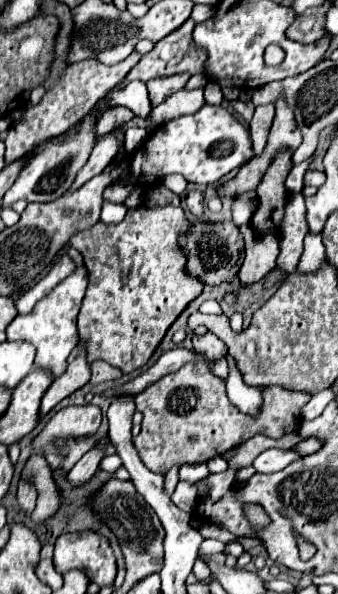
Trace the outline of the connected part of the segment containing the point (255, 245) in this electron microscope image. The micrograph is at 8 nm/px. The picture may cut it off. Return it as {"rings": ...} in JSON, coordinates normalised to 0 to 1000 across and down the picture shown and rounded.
{"rings":[[[728,375],[710,382],[722,406],[728,406],[728,429],[710,449],[710,480],[740,483],[763,476],[787,460],[799,460],[817,449],[817,433],[822,433],[822,399],[811,396],[781,396],[751,406],[751,389],[746,379]]]}

